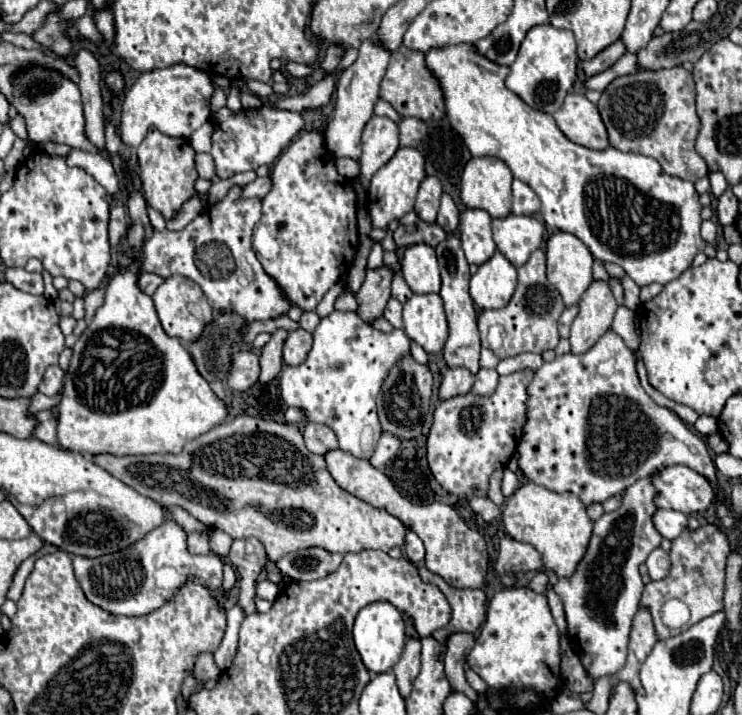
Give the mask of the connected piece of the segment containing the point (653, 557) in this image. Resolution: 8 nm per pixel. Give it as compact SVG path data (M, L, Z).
M656 548L650 552L646 566L648 566L648 574L652 580L662 580L670 570L670 558L662 548Z

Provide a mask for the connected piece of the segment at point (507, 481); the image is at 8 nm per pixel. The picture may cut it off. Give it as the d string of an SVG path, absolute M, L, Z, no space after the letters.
M506 468L506 470L504 470L504 478L502 478L502 494L504 494L504 498L510 498L516 488L518 488L518 478L516 478L516 474Z

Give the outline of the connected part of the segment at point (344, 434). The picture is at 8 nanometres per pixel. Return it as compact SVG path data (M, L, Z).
M332 312L322 318L318 328L314 330L314 346L308 358L298 366L286 366L280 374L280 394L288 406L304 408L308 412L308 420L324 422L334 428L338 444L342 450L358 458L370 458L376 450L378 436L382 434L382 426L376 412L376 396L386 378L386 372L400 360L402 354L410 352L410 338L404 336L402 330L394 330L392 334L378 332L358 318L356 312Z

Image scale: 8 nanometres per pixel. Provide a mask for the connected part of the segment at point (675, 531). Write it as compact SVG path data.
M658 510L654 516L654 526L656 530L668 538L674 540L682 534L682 530L688 528L688 518L682 512L674 512L674 510Z

